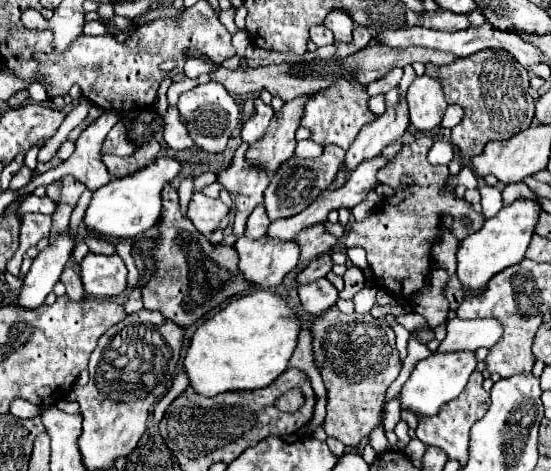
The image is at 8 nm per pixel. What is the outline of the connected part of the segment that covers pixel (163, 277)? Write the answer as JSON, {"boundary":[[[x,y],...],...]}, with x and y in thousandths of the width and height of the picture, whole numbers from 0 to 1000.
{"boundary":[[[312,395],[298,399],[294,429],[294,501],[287,505],[287,531],[279,539],[287,569],[258,611],[258,633],[265,658],[287,658],[305,679],[338,696],[356,688],[370,667],[385,662],[414,633],[446,624],[454,603],[439,594],[439,577],[432,573],[432,539],[425,527],[381,518],[377,505],[367,501],[352,476],[330,459],[323,412]]]}

